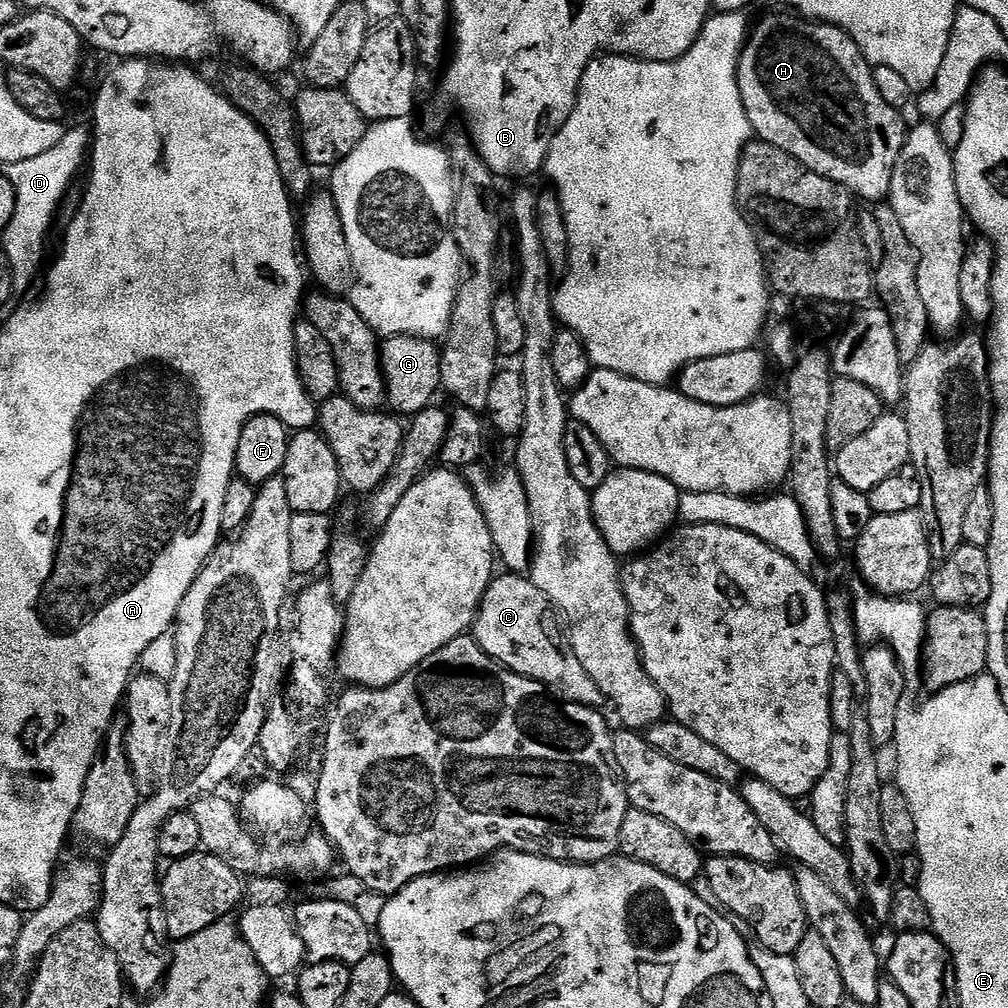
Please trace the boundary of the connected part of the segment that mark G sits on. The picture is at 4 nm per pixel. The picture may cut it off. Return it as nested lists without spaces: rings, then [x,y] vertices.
[[[390,336],[381,343],[380,365],[384,371],[384,384],[388,387],[388,404],[393,413],[411,418],[435,401],[432,399],[436,392],[441,391],[440,354],[441,349],[433,341],[420,336]]]

